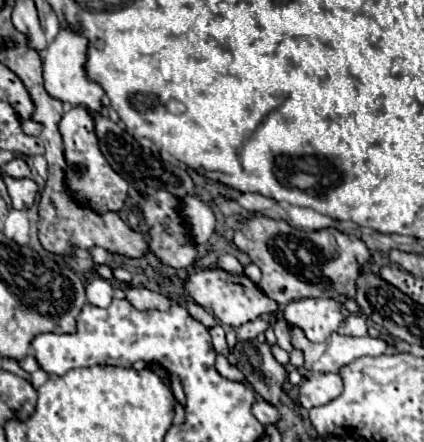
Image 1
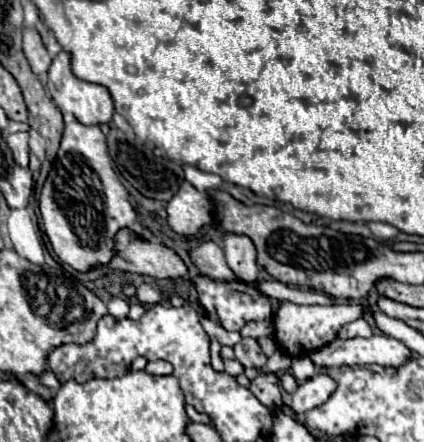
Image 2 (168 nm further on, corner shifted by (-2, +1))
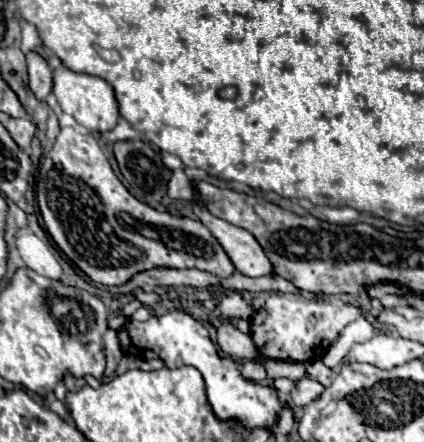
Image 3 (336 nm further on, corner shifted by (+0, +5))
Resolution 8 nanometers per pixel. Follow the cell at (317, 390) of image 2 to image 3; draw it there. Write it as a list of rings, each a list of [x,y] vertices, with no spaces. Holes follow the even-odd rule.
[[[304,377],[300,381],[296,381],[296,387],[290,391],[290,399],[296,407],[306,407],[308,403],[312,403],[320,393],[322,393],[322,385],[310,377]]]

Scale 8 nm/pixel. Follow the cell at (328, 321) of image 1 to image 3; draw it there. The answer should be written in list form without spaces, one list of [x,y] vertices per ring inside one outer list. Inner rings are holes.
[[[272,293],[266,303],[256,309],[250,317],[250,337],[256,347],[256,357],[262,359],[280,359],[306,363],[310,355],[314,359],[322,357],[330,343],[340,335],[340,331],[358,319],[360,311],[348,303],[336,301],[304,301],[298,295],[276,295]]]

